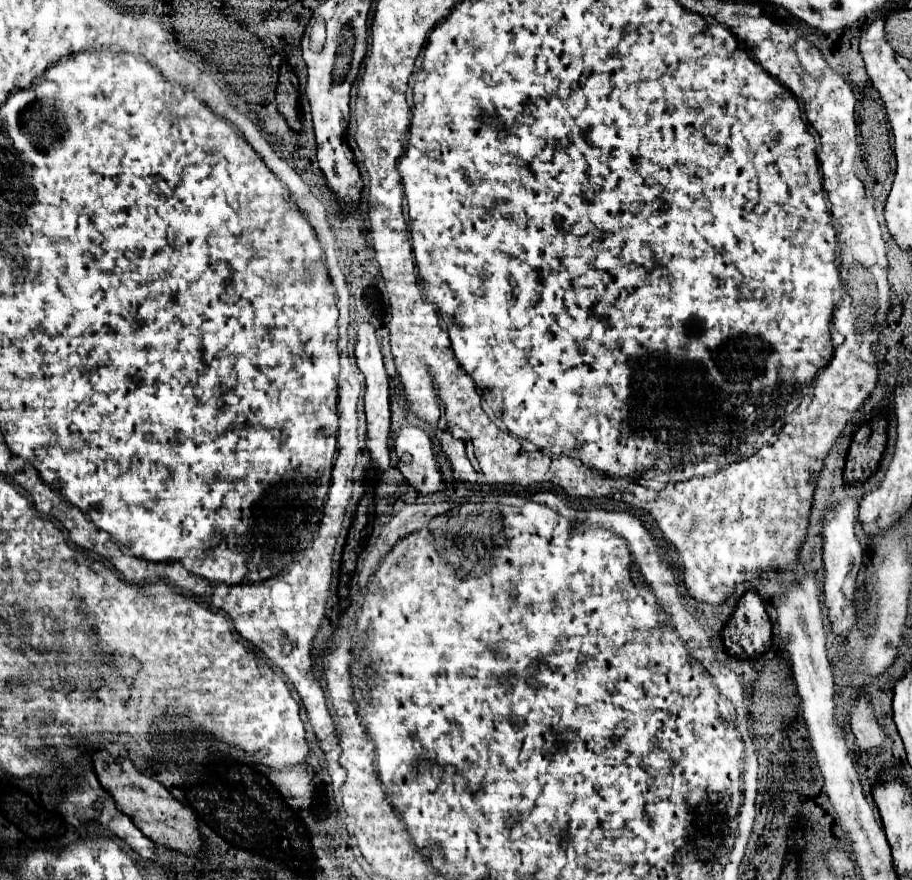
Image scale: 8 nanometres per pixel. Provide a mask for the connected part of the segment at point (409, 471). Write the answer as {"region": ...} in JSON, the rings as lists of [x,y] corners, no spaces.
{"region":[[[404,425],[396,435],[394,451],[398,455],[400,473],[420,493],[426,495],[444,489],[444,481],[436,465],[432,439],[424,429]]]}

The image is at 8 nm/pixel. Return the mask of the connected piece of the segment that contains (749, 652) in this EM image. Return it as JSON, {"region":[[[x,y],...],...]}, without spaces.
{"region":[[[750,589],[738,599],[738,605],[722,629],[722,639],[732,655],[752,659],[770,647],[772,623],[758,591]]]}

